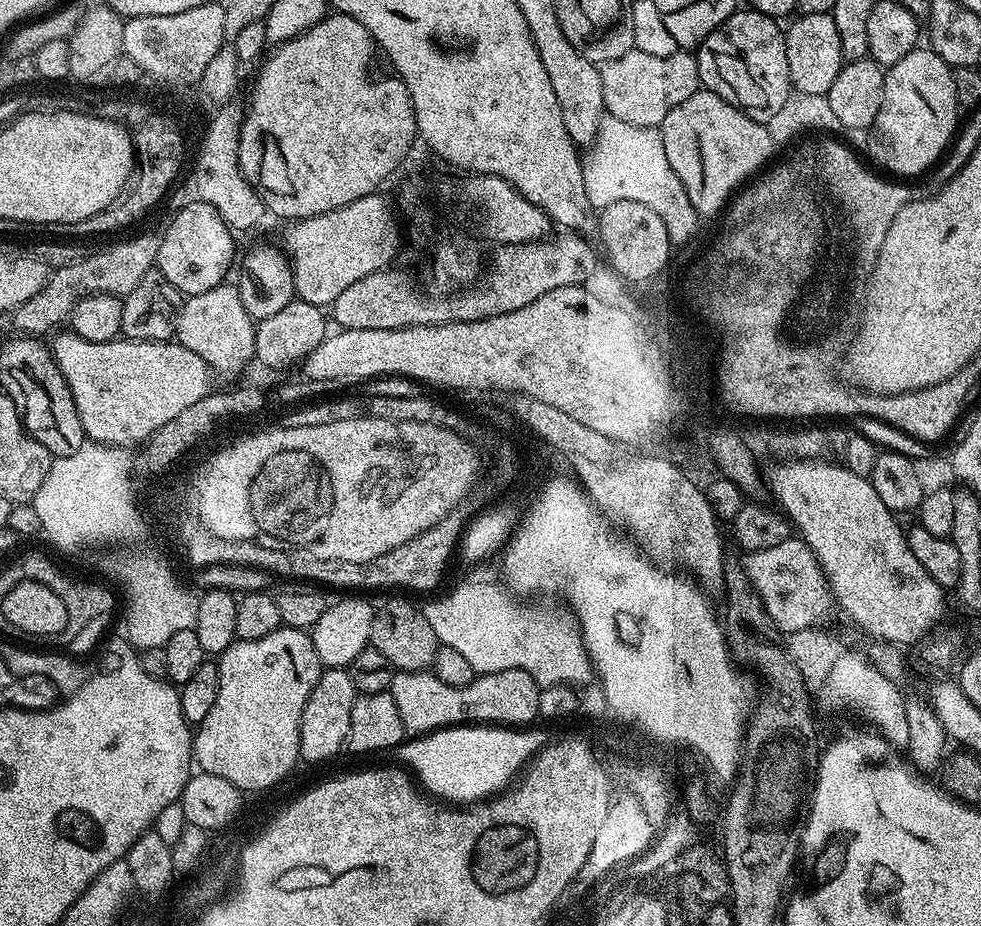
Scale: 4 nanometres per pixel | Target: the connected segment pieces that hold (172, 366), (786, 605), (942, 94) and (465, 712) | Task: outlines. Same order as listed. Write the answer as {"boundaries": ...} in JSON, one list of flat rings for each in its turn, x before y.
{"boundaries":[[[71,330,62,331,57,331,52,336,57,335,53,340,50,340,50,351,58,370,62,374,62,378,66,378,66,386,70,386,70,394,74,398,74,406,78,410,78,418,82,422,82,430,85,437,91,443,107,444,122,449,127,449,129,447,128,444,136,444,135,446,143,445,144,441,155,434,160,426,169,422,170,418,176,417,186,406,191,406,198,399,213,391,214,385,212,385,212,379,214,379,214,373,212,369,209,368,206,362,202,362,202,358,198,358,198,354,194,354,194,350,186,350,186,346,182,346,178,342,130,340,127,338,117,338,110,342,86,342,86,338,82,338,77,332]],[[789,538,768,550,747,553,742,563,750,582,754,584,754,590,758,590,758,598,762,598,762,609,766,614,770,614,776,628,781,632,819,628,828,624,826,622,832,616,832,608,834,610,832,587,828,584,828,579,824,577,822,566,807,542,799,538]],[[917,46,910,54,906,54,906,58,902,58,902,62,891,65,885,71,882,106,878,110,878,118,870,129,872,137,868,140,868,152,882,167,897,172,900,175,897,177,908,178,904,176,916,176,924,171,927,173,947,153,953,143,958,132,958,120,956,124,958,105,953,71,953,68,942,62,942,58,938,58,938,54,934,54,927,46]],[[428,670,396,672,390,691,408,734,427,734,469,722,479,722,484,726,528,726,535,721,532,719,540,716,538,698,541,687,530,678,530,674,526,674,526,670,485,672,461,688,446,686,446,682]]]}

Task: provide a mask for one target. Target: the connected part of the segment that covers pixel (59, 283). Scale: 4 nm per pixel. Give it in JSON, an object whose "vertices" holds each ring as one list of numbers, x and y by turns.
{"vertices":[[140,234,134,238,116,242,100,252,94,252,66,266,56,269,49,275,43,289,20,305,11,315,10,320,16,331,22,336,42,336,44,332,53,331,60,322,69,319,74,305,82,297,93,296,94,293,110,293,111,296,125,297,132,293,138,282,153,269,158,250,160,236]]}

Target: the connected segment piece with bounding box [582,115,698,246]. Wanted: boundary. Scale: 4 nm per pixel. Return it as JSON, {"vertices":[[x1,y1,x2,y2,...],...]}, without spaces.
{"vertices":[[605,115,598,126,596,140,587,152,588,157,585,155,582,160,584,190,593,208,599,210,619,200,642,202,642,206,650,206,650,210,666,222,672,245,680,246,695,234,698,223,696,211,694,206,690,206,690,198,686,198,686,190,678,174,674,174,670,162,666,162,659,128,630,126,630,122]]}

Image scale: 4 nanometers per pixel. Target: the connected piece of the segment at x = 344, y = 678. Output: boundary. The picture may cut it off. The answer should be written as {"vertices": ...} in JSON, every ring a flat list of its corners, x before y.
{"vertices":[[324,668,321,671,314,690,310,690,310,698,306,698,306,706,302,710,300,723,300,760,309,760,312,764,320,764,323,760,332,760,341,751,345,751,350,734,350,710,354,710,354,702,358,693,352,675,343,668]]}

